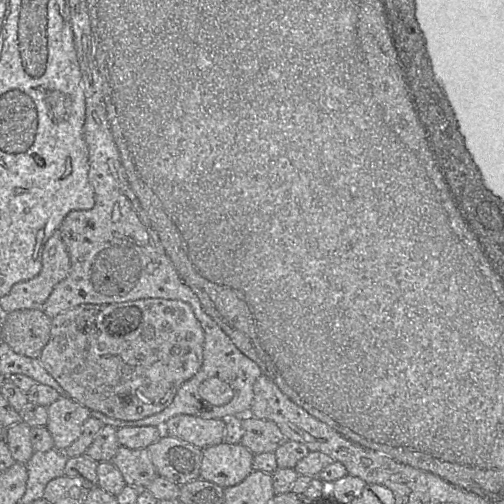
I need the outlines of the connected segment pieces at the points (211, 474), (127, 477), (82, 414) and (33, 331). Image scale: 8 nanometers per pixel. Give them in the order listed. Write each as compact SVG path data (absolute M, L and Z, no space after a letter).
M221 442L202 450L200 478L213 482L223 488L240 483L253 470L254 454L240 443Z
M120 446L112 463L121 472L125 483L137 489L146 489L156 477L148 449L130 449Z
M66 395L47 406L47 429L54 442L54 449L65 451L81 435L91 411Z
M41 309L3 314L2 342L19 355L38 359L49 341L51 320Z

